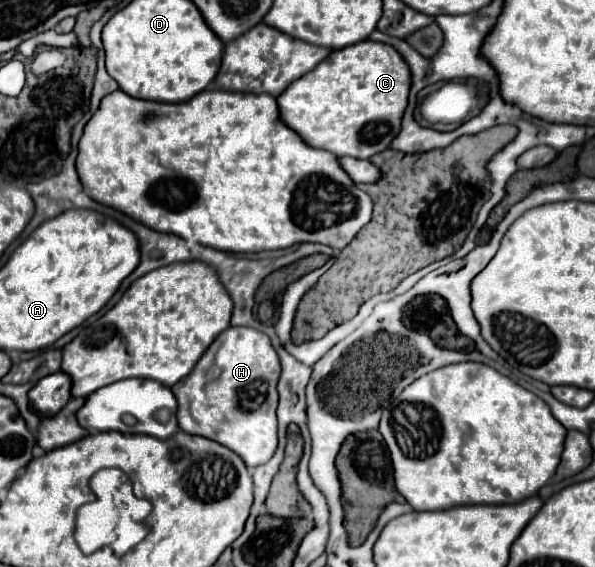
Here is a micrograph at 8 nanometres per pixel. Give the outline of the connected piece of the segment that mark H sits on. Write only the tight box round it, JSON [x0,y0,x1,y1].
[173,327,281,467]

